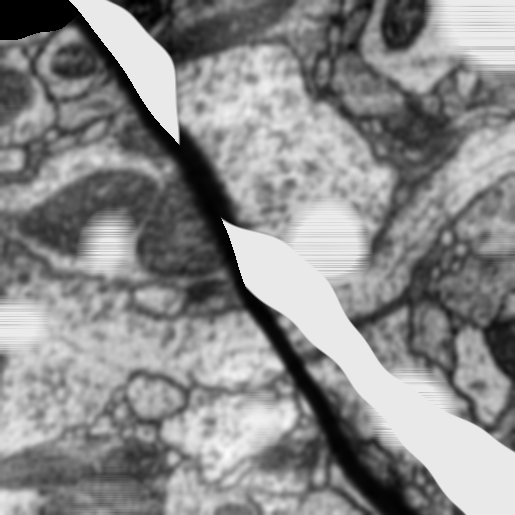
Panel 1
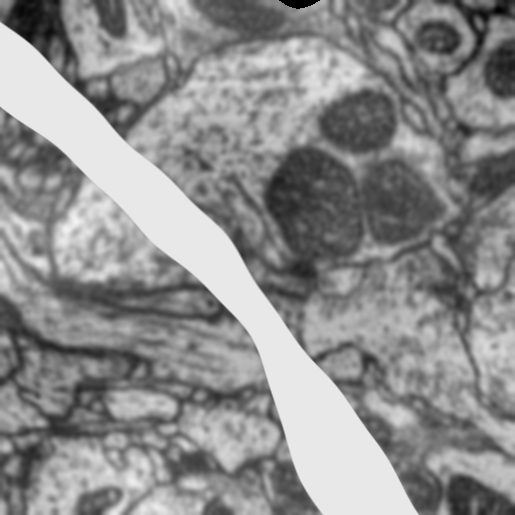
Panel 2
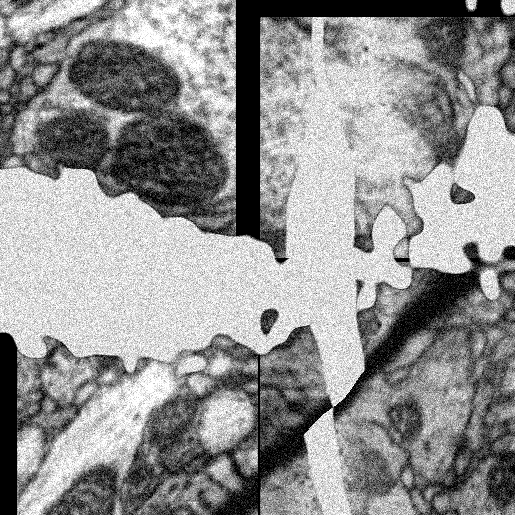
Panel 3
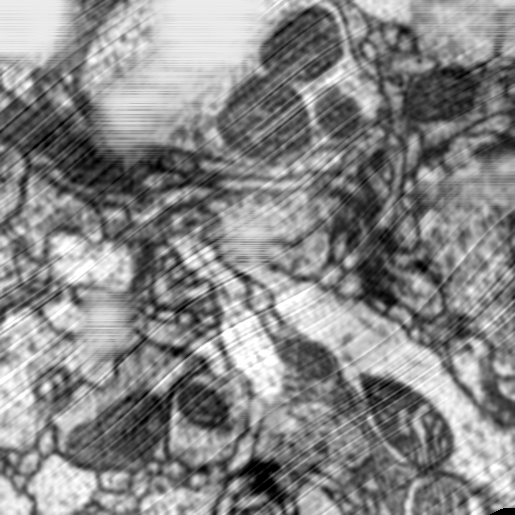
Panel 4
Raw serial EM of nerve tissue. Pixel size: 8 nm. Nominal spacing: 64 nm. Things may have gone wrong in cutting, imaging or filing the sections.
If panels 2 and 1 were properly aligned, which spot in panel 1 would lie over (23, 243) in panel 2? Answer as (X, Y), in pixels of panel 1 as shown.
(409, 195)

